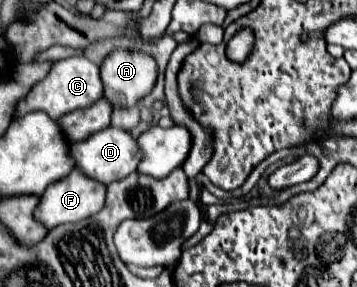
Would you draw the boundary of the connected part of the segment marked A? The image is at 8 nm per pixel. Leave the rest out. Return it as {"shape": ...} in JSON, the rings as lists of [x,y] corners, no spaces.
{"shape":[[[112,51],[100,65],[104,97],[112,107],[134,107],[156,83],[156,61],[140,51]]]}

